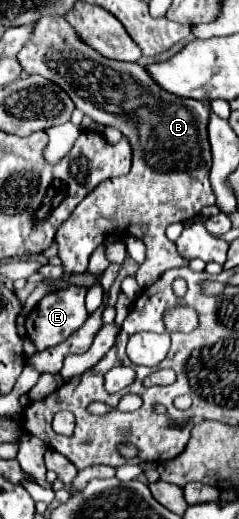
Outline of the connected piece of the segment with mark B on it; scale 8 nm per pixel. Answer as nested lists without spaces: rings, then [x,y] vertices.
[[[61,16],[39,18],[17,58],[27,74],[41,74],[53,80],[83,114],[97,124],[121,130],[133,144],[131,172],[125,178],[101,182],[57,230],[55,242],[65,272],[85,272],[89,256],[107,234],[133,234],[145,242],[147,260],[137,270],[141,286],[153,284],[171,268],[189,266],[189,260],[181,258],[176,245],[167,240],[165,228],[215,204],[215,194],[209,184],[211,152],[205,132],[209,120],[207,106],[197,100],[181,100],[157,88],[137,62],[117,62],[99,56],[77,40],[77,34]]]

